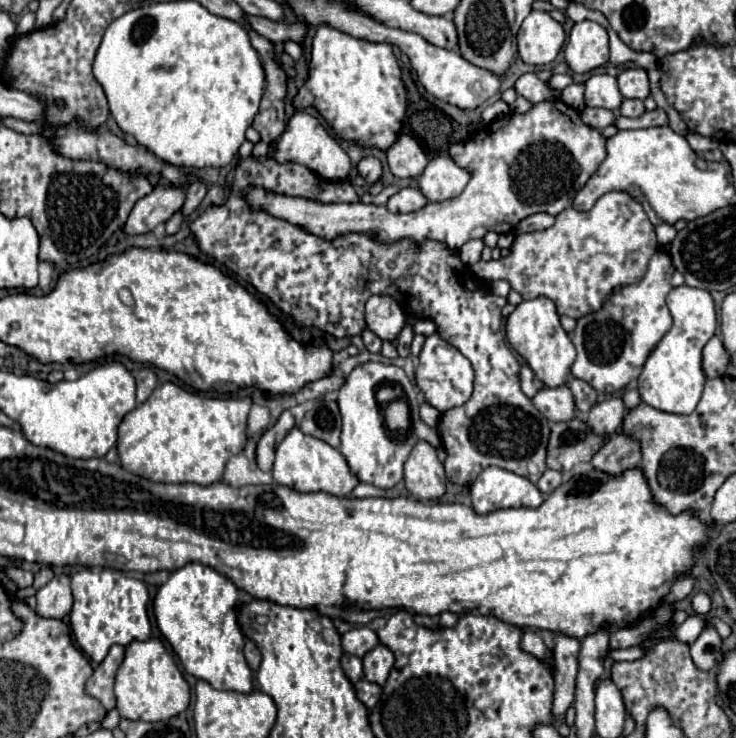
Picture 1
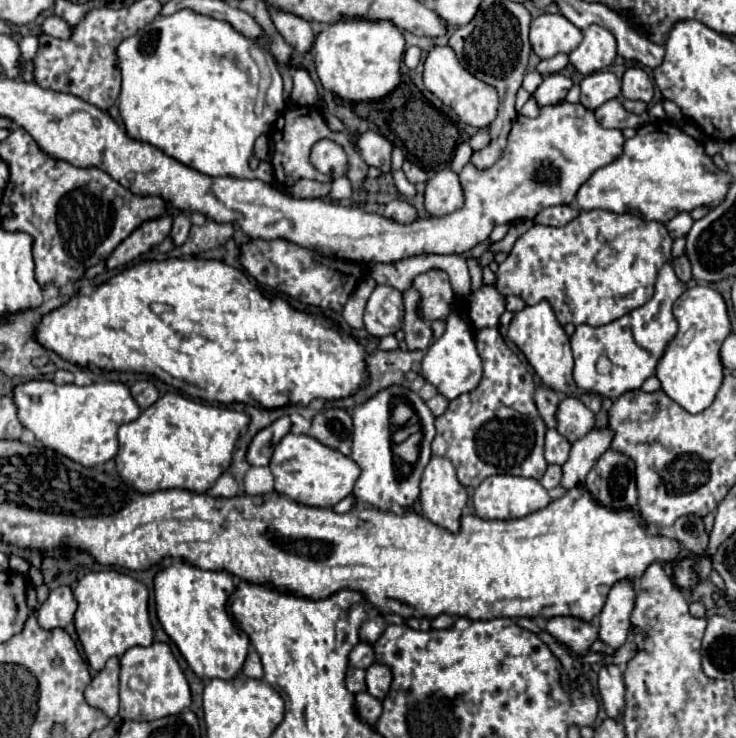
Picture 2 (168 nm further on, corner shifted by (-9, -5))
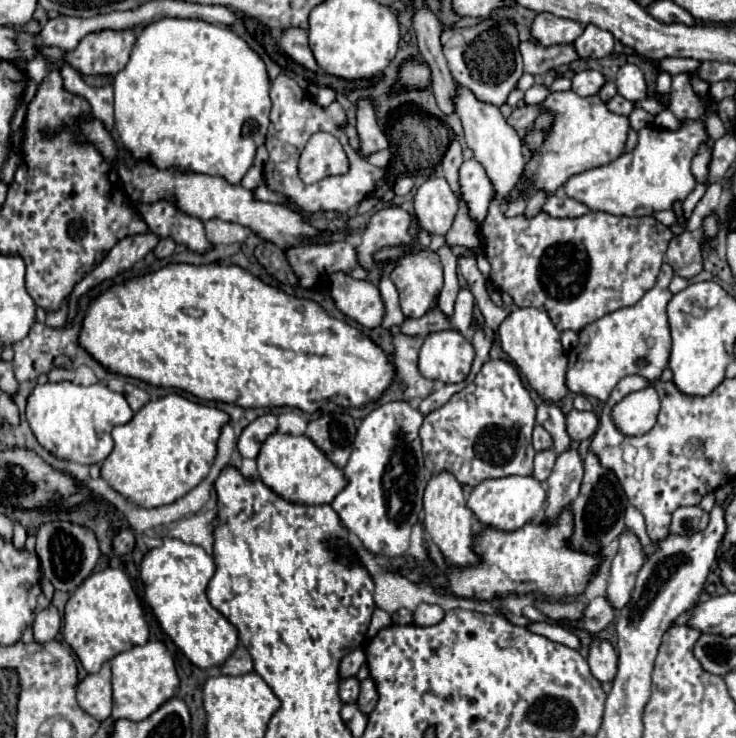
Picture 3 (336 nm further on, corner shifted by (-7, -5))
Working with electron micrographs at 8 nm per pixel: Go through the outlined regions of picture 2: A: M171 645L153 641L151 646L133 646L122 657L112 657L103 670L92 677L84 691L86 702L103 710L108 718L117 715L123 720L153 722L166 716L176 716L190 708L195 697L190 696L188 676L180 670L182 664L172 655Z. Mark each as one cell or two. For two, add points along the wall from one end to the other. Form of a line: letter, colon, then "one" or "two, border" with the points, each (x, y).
A: two, border (121, 657), (118, 674), (119, 714)

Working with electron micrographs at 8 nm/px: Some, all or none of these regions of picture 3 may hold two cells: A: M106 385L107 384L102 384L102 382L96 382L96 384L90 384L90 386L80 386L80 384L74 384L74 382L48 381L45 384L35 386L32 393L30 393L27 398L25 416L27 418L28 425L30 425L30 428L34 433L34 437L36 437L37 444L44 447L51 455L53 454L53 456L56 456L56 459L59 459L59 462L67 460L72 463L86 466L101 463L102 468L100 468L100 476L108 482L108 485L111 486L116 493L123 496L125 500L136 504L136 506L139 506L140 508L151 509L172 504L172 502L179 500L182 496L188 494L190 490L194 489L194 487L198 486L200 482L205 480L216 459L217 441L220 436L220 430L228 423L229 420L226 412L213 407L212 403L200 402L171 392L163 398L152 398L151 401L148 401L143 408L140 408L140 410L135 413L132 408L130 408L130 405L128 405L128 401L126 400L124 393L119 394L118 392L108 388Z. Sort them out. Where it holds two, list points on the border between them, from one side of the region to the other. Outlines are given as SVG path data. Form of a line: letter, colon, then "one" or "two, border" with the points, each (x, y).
A: two, border (135, 413), (130, 419), (117, 425), (111, 431), (113, 447), (102, 463)

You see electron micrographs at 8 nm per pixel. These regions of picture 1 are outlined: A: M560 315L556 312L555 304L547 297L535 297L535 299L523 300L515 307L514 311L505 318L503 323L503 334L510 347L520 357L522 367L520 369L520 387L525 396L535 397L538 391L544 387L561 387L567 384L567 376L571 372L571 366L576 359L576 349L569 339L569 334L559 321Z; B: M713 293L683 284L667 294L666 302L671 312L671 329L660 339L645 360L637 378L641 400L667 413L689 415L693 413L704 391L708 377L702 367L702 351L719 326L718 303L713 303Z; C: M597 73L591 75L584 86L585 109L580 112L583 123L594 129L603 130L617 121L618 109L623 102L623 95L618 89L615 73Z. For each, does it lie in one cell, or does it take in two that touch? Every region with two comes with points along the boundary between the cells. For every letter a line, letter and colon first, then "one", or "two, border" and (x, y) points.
A: two, border (523, 363), (530, 368), (545, 386)
B: one
C: two, border (585, 106), (601, 106), (617, 110)

